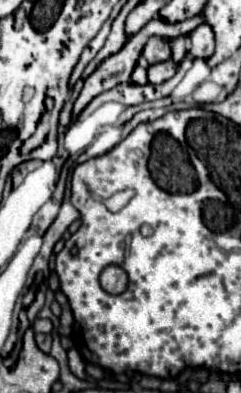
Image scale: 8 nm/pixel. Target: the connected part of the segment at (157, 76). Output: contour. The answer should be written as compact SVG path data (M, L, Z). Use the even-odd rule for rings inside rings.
M171 58L165 60L165 62L153 64L153 66L149 66L149 70L147 70L151 84L163 84L165 80L173 78L175 72L177 72L177 64L175 64Z

